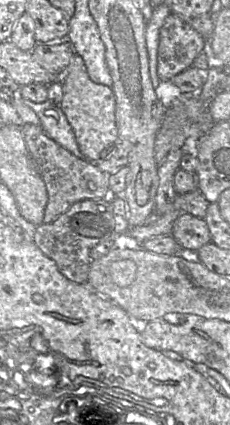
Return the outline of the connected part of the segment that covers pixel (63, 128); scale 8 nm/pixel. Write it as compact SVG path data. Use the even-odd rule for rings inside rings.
M49 99L42 103L26 100L26 104L38 115L40 126L51 139L77 157L86 159L82 156L73 129L59 105L54 104ZM48 109L57 111L59 116L58 120L52 116L46 115Z

